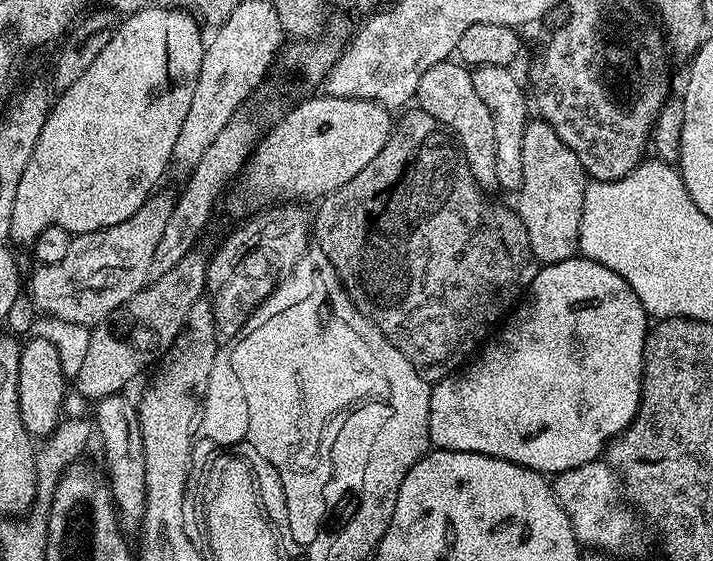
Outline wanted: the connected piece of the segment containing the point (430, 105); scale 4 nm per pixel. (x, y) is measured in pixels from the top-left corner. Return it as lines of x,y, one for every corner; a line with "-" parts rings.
452,58
430,66
430,70
422,74
422,82
418,82
415,99
420,100
419,107
426,114
430,114
439,124
444,125
454,137
476,185
485,190
495,189
494,118
490,110
486,110
486,102
478,98
469,69

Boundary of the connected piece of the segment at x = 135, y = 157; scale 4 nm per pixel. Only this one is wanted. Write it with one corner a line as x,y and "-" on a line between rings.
144,8
125,20
110,42
102,46
102,54
94,58
90,70
74,86
63,89
56,105
51,105
34,154
30,154
26,170
22,170
18,194
14,194
14,214
10,214
8,231
13,245
35,244
38,234
50,226
62,226
62,230
73,234
118,226
148,201
154,192
152,187
169,171
174,142
178,142
182,122
186,122
198,70
202,70
206,36
200,33
201,21
182,8

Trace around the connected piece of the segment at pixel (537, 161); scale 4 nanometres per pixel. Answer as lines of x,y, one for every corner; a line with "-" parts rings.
536,118
528,123
526,134
522,134
520,201
515,201
514,207
526,226
530,250
541,265
557,264
577,255
585,187
586,173
578,154
543,120

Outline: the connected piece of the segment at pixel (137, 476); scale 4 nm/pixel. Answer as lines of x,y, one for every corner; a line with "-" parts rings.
127,395
106,396
95,401
96,420
94,428
100,431
100,440
104,443
104,456
108,459
108,474
112,490
112,500
116,504
121,529
128,534
140,531
146,506
146,460
142,454
142,432
140,413
137,405
127,400

